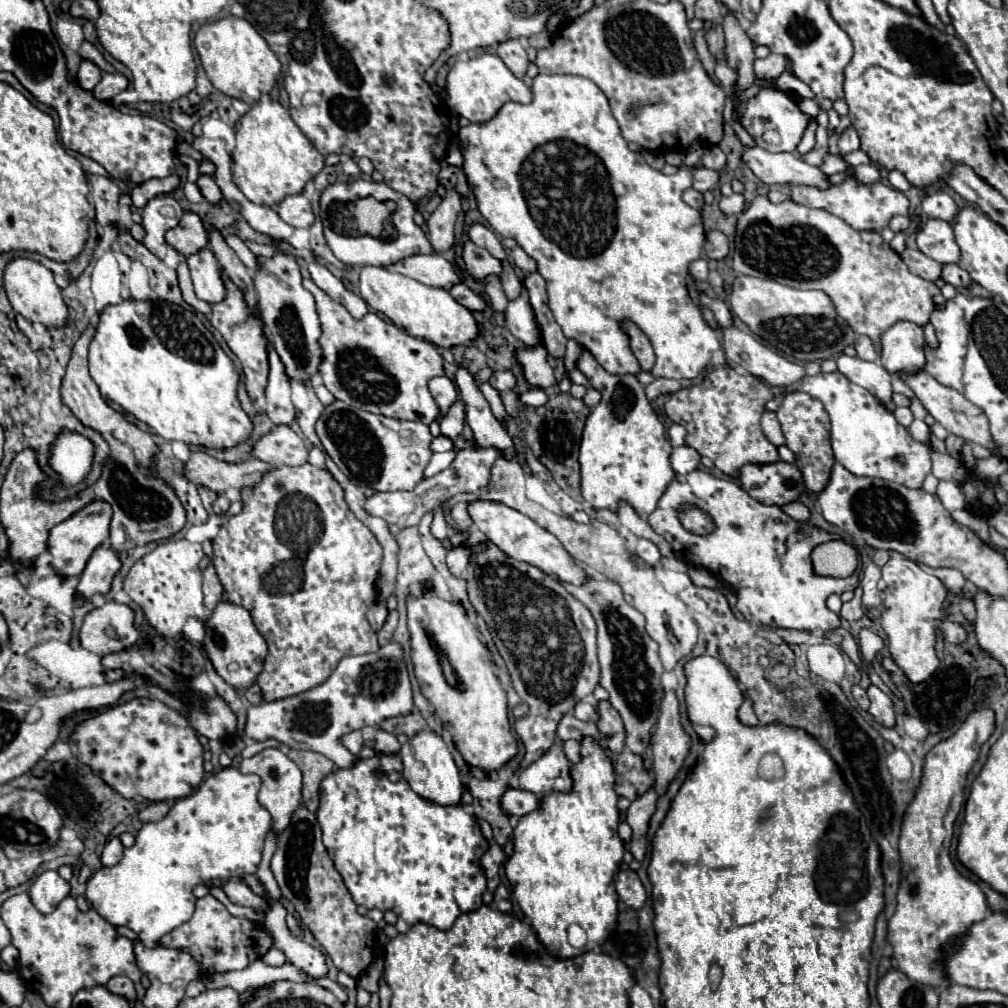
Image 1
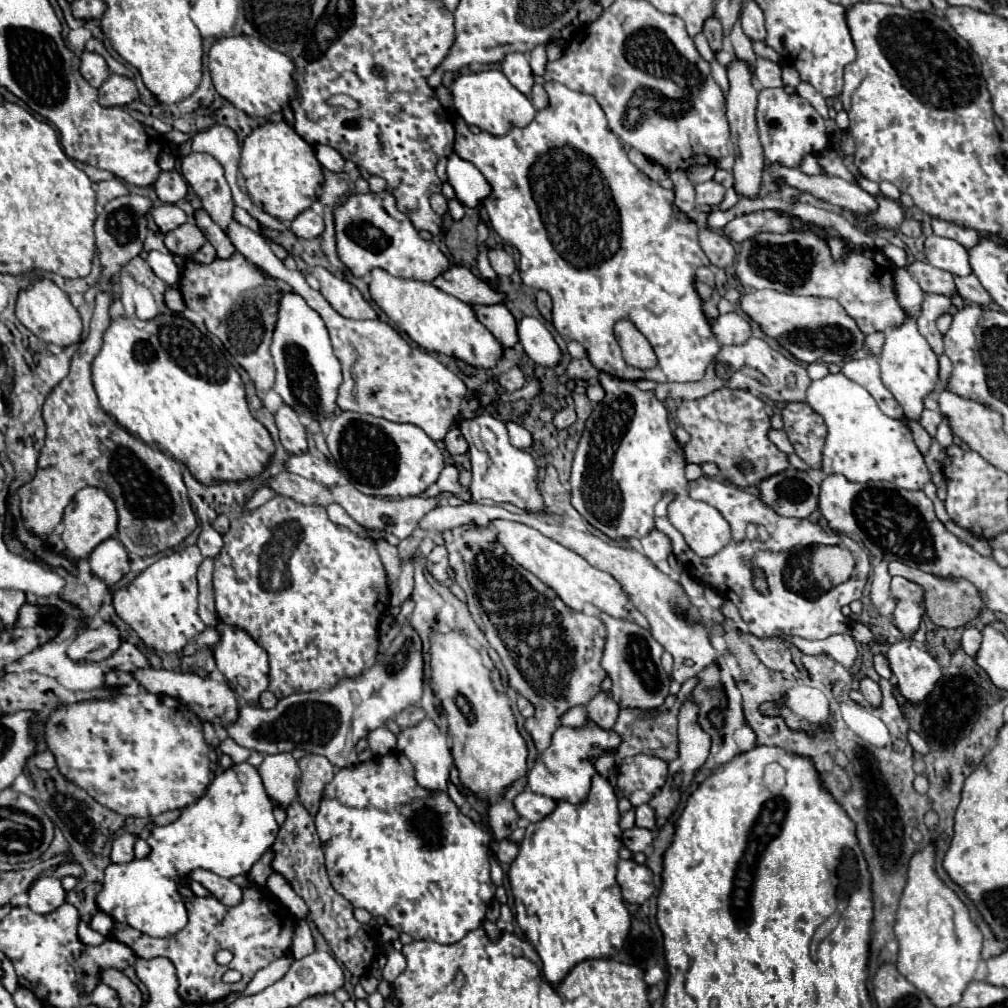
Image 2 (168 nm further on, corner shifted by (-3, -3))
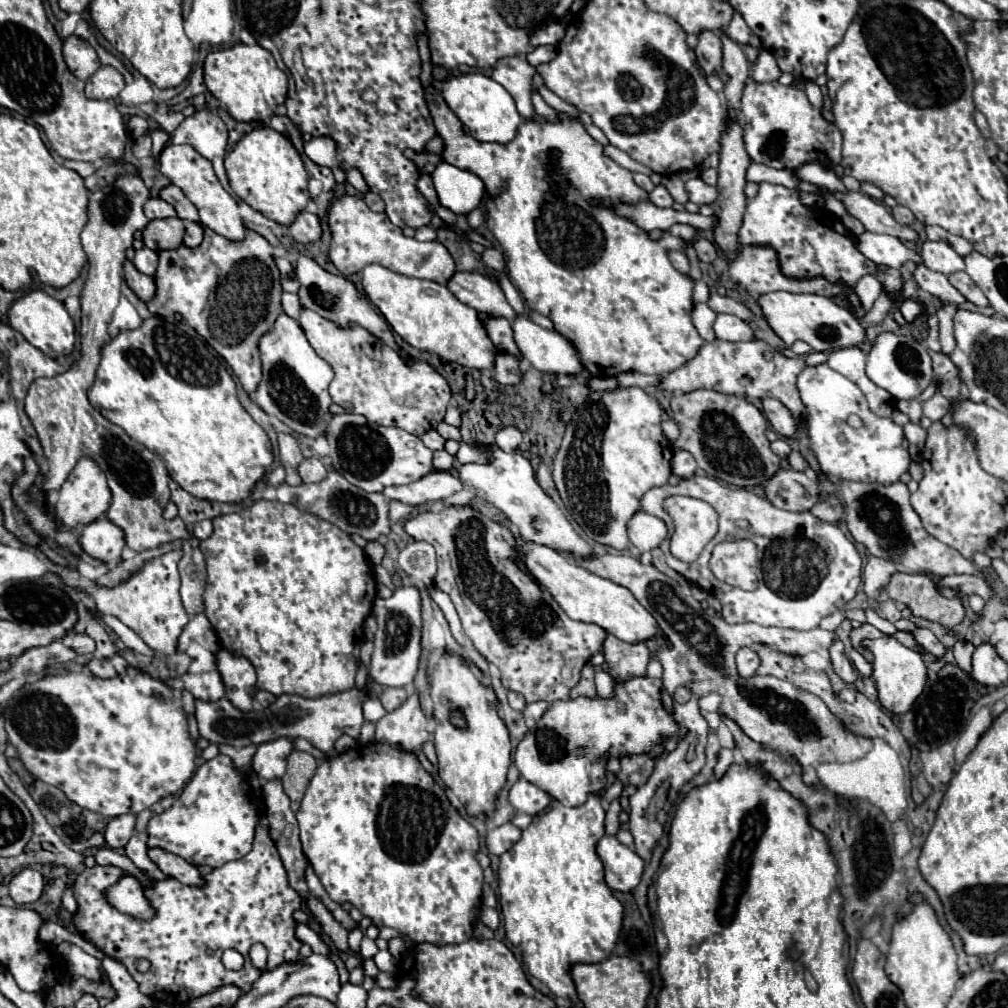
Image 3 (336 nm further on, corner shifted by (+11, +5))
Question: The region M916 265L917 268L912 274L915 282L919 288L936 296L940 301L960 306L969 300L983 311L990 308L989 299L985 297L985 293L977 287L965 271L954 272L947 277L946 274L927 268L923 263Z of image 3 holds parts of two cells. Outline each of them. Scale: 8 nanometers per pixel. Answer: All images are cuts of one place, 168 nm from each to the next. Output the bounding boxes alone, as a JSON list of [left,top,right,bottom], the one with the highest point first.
[[912,263,966,306],[948,271,990,311]]

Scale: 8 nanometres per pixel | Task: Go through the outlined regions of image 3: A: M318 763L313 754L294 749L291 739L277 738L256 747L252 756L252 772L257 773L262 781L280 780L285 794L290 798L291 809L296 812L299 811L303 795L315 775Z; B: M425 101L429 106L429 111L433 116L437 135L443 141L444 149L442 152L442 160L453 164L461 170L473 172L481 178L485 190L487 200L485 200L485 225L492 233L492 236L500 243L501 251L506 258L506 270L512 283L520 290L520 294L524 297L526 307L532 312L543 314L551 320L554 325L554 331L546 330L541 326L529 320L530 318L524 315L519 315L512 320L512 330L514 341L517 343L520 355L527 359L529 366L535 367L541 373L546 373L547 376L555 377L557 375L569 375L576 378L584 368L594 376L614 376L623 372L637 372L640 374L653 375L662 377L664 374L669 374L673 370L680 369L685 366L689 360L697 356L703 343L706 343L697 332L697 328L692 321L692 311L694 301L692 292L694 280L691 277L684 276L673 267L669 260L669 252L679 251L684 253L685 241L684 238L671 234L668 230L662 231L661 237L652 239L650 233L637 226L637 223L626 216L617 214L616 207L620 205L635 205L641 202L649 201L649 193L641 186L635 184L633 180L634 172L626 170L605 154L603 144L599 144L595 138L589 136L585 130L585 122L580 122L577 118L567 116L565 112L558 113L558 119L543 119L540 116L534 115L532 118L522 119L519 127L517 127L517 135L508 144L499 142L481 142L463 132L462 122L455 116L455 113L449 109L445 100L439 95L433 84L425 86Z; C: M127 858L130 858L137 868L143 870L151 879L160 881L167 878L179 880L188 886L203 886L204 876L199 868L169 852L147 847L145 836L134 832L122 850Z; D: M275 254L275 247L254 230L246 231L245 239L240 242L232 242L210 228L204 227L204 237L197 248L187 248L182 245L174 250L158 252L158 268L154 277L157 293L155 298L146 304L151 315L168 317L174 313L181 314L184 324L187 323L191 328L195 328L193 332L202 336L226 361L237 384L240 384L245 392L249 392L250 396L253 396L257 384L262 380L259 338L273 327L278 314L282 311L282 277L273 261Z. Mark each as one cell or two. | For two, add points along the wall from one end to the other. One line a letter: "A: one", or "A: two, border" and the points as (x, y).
A: two, border (294, 749), (286, 758), (284, 774), (280, 779)
B: two, border (554, 331), (558, 331), (574, 347), (584, 367)
C: two, border (150, 849), (147, 852), (148, 857), (170, 877)
D: one

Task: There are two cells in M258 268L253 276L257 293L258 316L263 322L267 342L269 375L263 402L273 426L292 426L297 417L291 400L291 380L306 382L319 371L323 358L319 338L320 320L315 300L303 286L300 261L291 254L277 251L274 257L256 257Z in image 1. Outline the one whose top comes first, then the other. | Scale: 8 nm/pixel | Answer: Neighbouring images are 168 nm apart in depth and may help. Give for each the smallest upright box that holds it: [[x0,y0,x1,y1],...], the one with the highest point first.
[[253,251,323,381],[263,342,297,426]]

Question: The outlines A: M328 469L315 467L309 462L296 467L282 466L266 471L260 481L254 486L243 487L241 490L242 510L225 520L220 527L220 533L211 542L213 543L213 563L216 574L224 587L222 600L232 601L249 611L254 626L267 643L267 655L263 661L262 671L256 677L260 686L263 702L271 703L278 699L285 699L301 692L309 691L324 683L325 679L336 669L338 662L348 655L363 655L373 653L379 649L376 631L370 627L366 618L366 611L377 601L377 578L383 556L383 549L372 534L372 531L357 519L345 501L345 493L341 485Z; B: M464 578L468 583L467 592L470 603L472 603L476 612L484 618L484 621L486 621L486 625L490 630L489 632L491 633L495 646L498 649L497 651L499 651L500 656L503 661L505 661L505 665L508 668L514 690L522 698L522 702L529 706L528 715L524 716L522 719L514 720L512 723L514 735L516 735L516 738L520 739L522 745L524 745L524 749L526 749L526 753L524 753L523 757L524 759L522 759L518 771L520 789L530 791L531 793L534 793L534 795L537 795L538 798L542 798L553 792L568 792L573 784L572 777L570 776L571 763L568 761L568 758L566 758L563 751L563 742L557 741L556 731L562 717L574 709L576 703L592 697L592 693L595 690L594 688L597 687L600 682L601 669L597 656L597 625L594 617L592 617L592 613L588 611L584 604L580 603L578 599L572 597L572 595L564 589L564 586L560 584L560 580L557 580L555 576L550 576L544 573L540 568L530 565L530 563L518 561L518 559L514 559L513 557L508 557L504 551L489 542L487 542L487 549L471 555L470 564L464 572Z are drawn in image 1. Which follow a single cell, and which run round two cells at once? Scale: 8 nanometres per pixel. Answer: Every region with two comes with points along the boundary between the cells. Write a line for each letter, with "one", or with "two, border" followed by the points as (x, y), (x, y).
A: one
B: two, border (556, 740), (538, 758), (519, 770)

